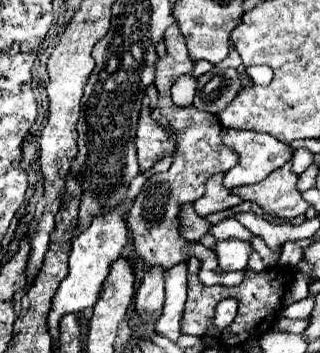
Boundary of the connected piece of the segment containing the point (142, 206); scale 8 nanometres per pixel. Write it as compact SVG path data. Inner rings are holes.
M171 25L165 31L163 39L165 39L167 53L163 57L159 57L157 69L155 69L155 85L159 91L157 107L159 107L161 115L167 119L167 123L171 125L171 129L175 133L177 147L175 147L171 169L165 173L157 173L153 177L149 177L147 183L143 185L141 193L137 195L133 207L127 215L127 227L133 235L135 259L139 263L143 263L145 269L161 267L163 271L169 271L171 267L179 265L187 257L195 256L202 264L198 274L200 281L204 285L215 285L220 283L219 277L235 276L235 274L229 272L229 275L219 275L214 272L218 266L217 255L211 249L197 245L197 243L191 243L179 235L179 211L185 203L195 203L199 197L203 197L205 181L215 173L229 171L237 163L237 157L225 145L221 145L221 137L219 137L221 125L219 125L219 119L215 115L203 113L195 107L181 109L181 107L175 107L171 103L169 87L173 85L173 81L177 81L177 77L191 73L193 63L187 57L187 47L183 45L183 35L179 33L177 25Z

